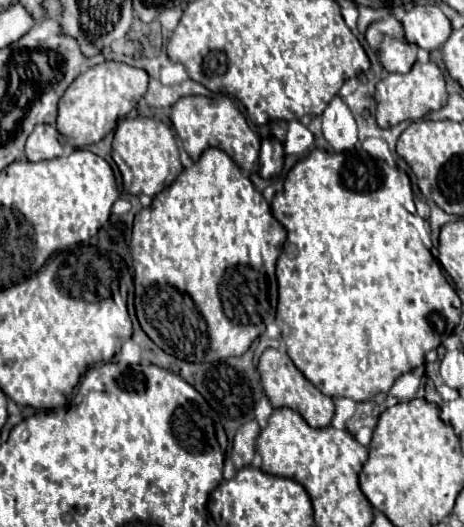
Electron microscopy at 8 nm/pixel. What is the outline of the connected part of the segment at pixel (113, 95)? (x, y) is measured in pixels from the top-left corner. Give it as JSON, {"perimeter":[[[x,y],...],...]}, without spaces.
{"perimeter":[[[105,61],[81,73],[65,91],[63,99],[59,99],[57,131],[63,135],[63,141],[77,149],[101,141],[107,133],[115,129],[121,117],[137,107],[139,99],[147,91],[147,79],[149,77],[143,69],[117,61]]]}

